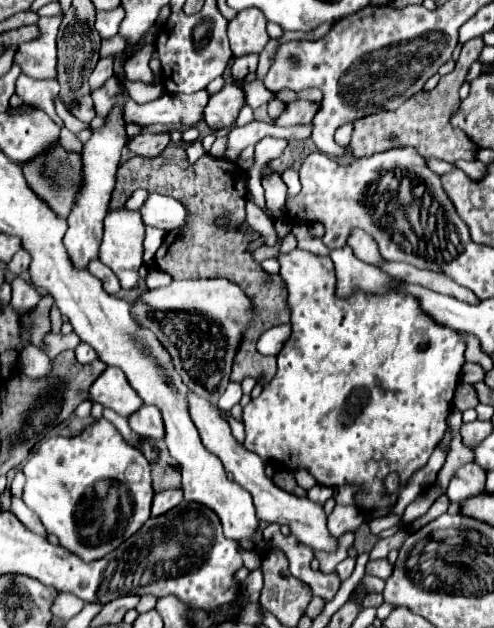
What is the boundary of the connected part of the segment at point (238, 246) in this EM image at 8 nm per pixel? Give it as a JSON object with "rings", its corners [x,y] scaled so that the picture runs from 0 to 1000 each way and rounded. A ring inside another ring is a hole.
{"rings":[[[340,232],[324,248],[316,252],[291,252],[291,248],[271,248],[259,258],[251,258],[239,268],[239,290],[235,290],[227,314],[221,323],[221,333],[233,333],[249,328],[271,303],[291,299],[300,306],[320,306],[320,309],[340,309],[356,318],[368,322],[368,328],[377,331],[377,357],[364,363],[364,369],[356,373],[356,379],[332,379],[328,392],[320,395],[320,401],[312,404],[312,424],[336,436],[348,439],[348,446],[360,443],[457,443],[474,452],[482,452],[494,468],[506,475],[510,481],[510,497],[518,500],[510,506],[510,516],[502,519],[502,525],[490,532],[490,545],[482,551],[482,561],[474,567],[474,580],[470,580],[470,596],[466,605],[470,608],[490,608],[498,599],[510,599],[522,611],[543,611],[555,596],[559,596],[559,570],[555,567],[526,567],[518,561],[518,541],[526,538],[530,529],[538,529],[543,522],[567,519],[567,516],[583,516],[587,510],[587,494],[579,490],[579,452],[567,439],[547,439],[530,430],[530,424],[510,411],[510,401],[502,398],[502,389],[514,385],[522,379],[522,373],[502,369],[498,360],[490,357],[498,347],[494,328],[498,328],[498,312],[502,312],[502,296],[498,296],[498,277],[482,280],[482,261],[462,258],[457,252],[429,252],[421,245],[405,248],[393,261],[381,261],[377,255],[377,242],[368,232]],[[457,347],[457,363],[437,360],[437,350]]]}

